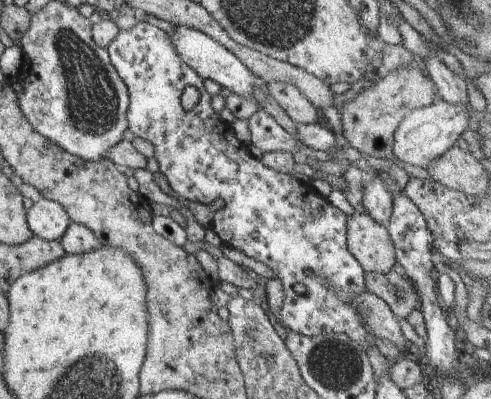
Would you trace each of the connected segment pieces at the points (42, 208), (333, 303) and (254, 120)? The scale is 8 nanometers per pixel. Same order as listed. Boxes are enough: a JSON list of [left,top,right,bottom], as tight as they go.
[[27,198,71,241],[106,22,376,350],[249,109,300,153]]

